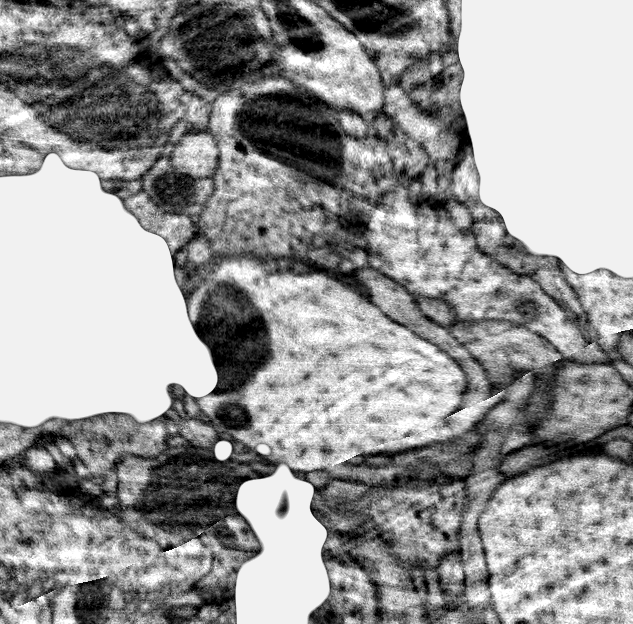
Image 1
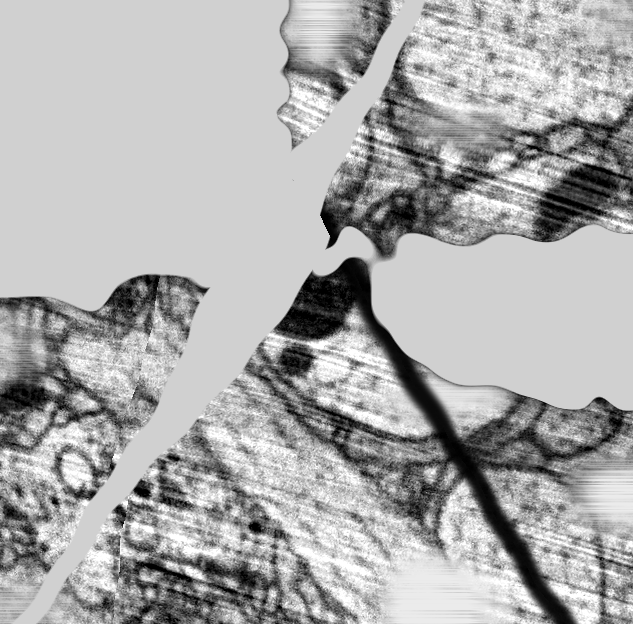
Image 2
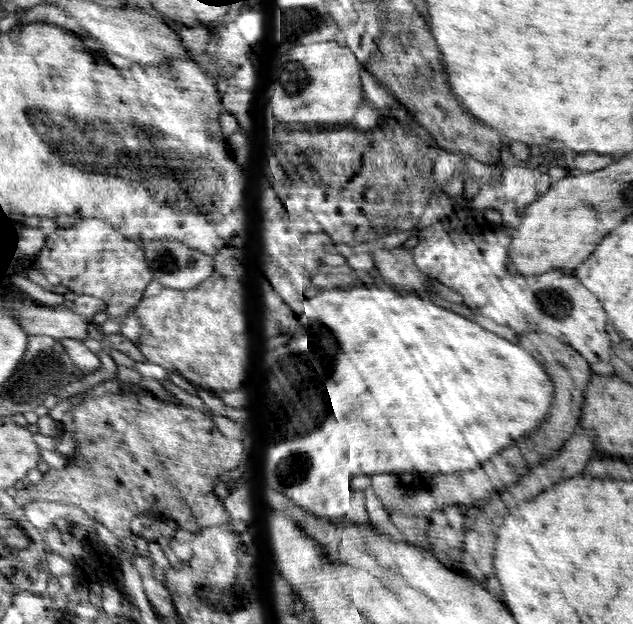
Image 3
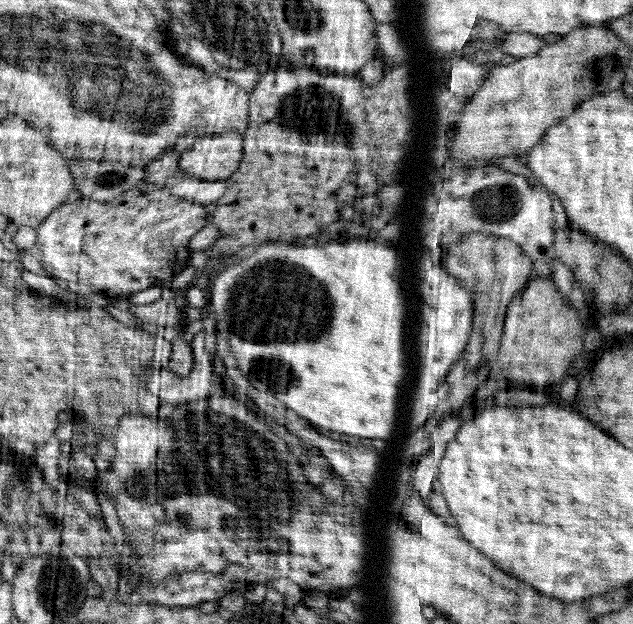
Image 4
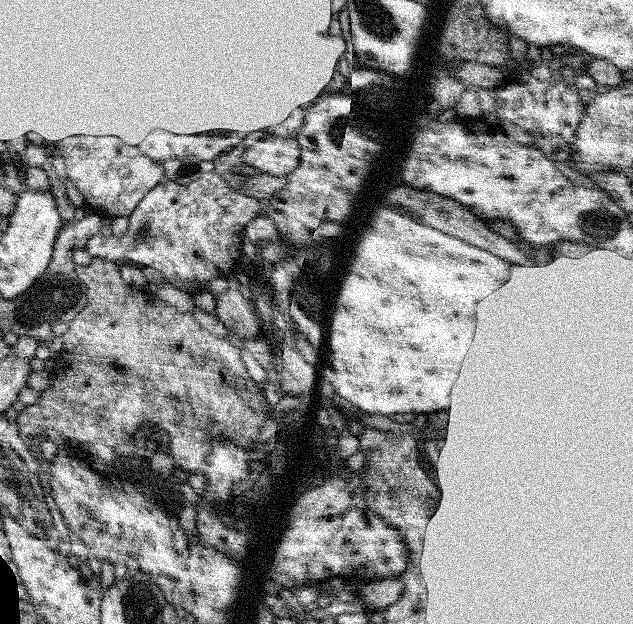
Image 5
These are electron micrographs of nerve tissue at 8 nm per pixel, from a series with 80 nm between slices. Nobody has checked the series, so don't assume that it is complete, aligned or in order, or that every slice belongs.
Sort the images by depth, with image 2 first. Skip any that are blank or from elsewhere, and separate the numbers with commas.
2, 3, 4, 5, 1

